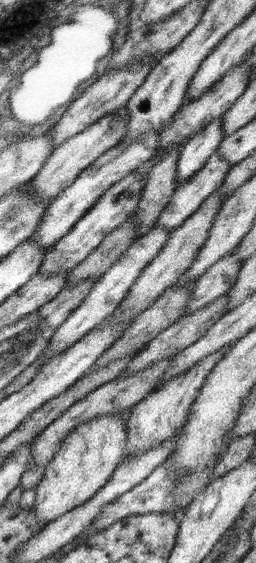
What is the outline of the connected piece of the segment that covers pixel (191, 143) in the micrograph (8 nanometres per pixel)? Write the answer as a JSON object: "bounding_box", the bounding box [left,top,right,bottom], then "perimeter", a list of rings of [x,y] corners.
{"bounding_box":[176,118,224,182],"perimeter":[[[217,118],[184,143],[176,161],[177,182],[184,182],[194,176],[217,152],[224,138],[221,118]]]}

